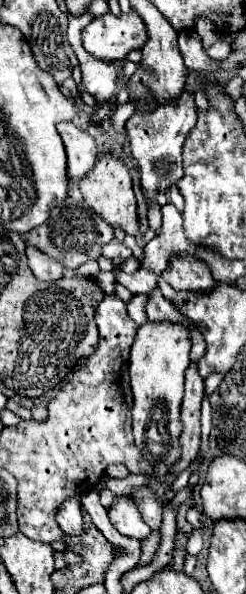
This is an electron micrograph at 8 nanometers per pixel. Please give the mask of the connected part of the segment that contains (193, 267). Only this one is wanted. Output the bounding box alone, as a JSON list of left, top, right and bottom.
[161,257,215,293]

